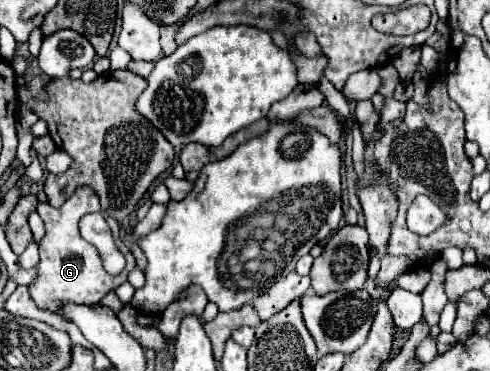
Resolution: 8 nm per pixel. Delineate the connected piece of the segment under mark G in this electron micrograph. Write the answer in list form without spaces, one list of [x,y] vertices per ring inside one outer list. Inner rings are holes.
[[[86,186],[76,188],[76,192],[60,208],[48,206],[46,202],[38,202],[36,212],[44,220],[44,228],[46,228],[46,234],[44,234],[44,238],[38,244],[40,246],[40,262],[36,266],[38,274],[36,274],[36,280],[32,280],[32,284],[28,286],[30,296],[36,302],[36,306],[40,306],[44,310],[50,310],[50,312],[56,312],[58,316],[62,316],[60,304],[64,304],[64,302],[98,304],[100,298],[106,292],[110,292],[116,286],[120,286],[126,280],[126,276],[130,274],[130,270],[136,266],[132,252],[120,240],[120,228],[118,228],[118,222],[114,218],[106,216],[106,222],[108,222],[108,226],[112,230],[112,236],[114,236],[118,248],[126,256],[126,268],[124,268],[124,272],[120,276],[110,276],[102,268],[102,260],[100,260],[96,248],[92,244],[88,244],[80,236],[80,232],[78,232],[78,220],[84,214],[88,214],[88,212],[102,212],[98,196],[92,192],[92,188],[86,188]]]

